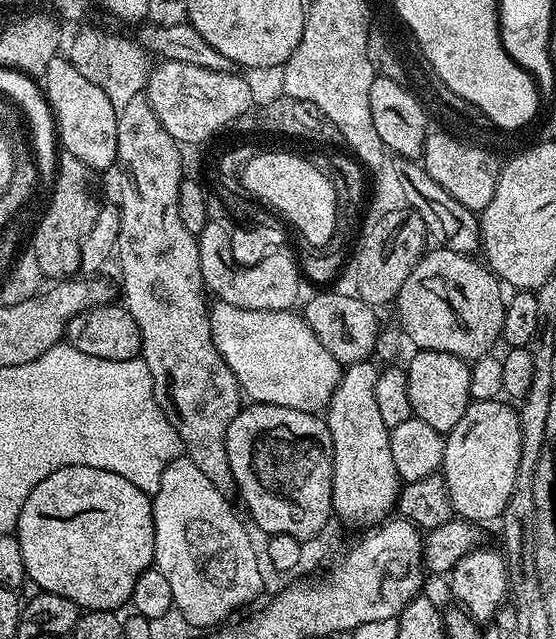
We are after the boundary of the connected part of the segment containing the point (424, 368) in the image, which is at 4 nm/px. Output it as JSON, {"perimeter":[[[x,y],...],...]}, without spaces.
{"perimeter":[[[424,350],[413,352],[406,364],[409,405],[412,416],[434,427],[434,431],[447,433],[458,427],[458,419],[466,415],[472,401],[470,395],[470,365],[467,360],[442,351]]]}

